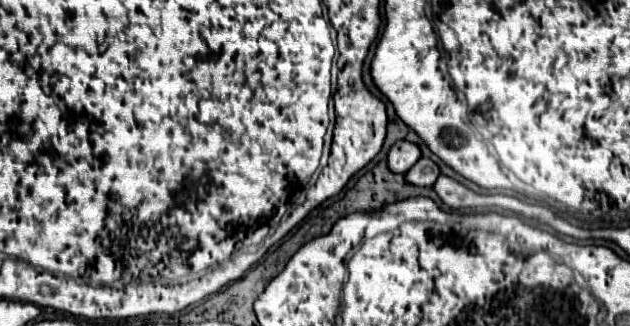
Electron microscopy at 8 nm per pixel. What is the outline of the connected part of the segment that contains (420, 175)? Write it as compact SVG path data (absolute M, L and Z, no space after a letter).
M420 159L420 161L416 161L416 165L406 173L404 179L406 179L410 185L416 185L416 187L430 187L430 185L436 181L438 175L440 175L440 171L438 171L436 163L432 163L430 159Z

